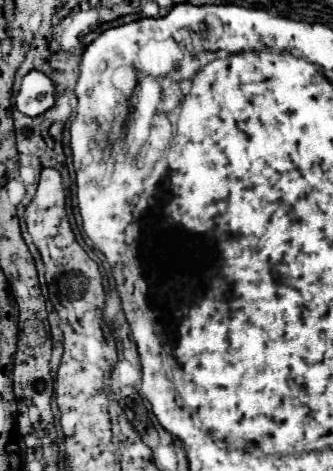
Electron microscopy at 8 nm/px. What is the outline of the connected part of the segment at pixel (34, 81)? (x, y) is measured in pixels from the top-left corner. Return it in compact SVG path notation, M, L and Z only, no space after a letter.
M28 72L16 96L16 108L26 116L40 116L54 106L54 84L42 72Z

